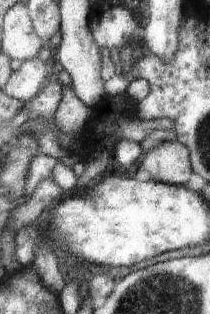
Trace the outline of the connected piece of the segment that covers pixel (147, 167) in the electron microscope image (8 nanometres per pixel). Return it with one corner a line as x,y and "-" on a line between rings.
180,141
164,142
148,150
140,162
140,176
172,186
186,186
191,170
189,150

